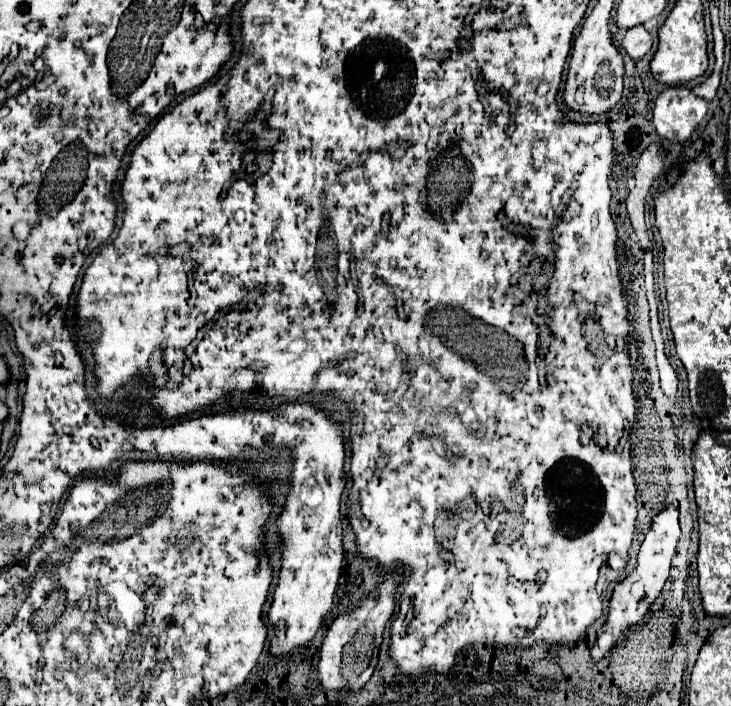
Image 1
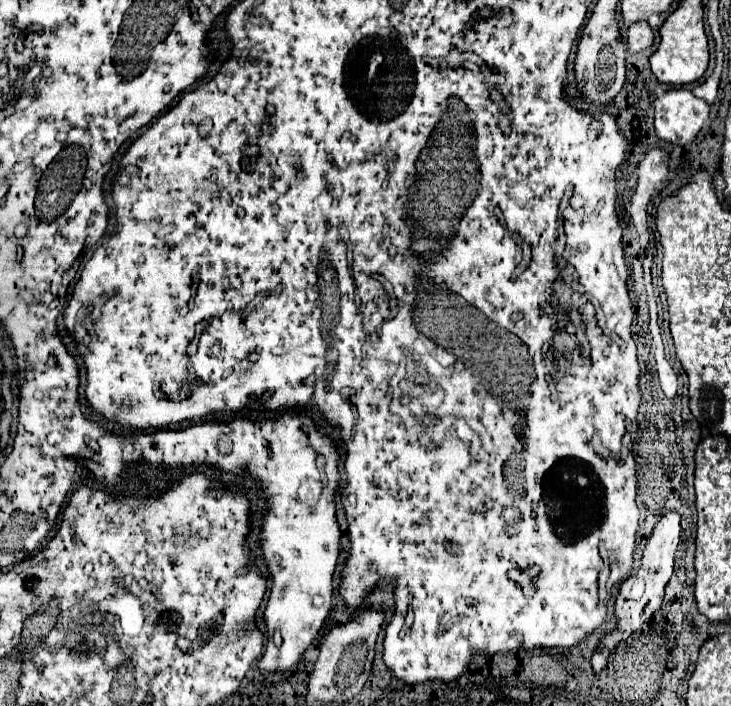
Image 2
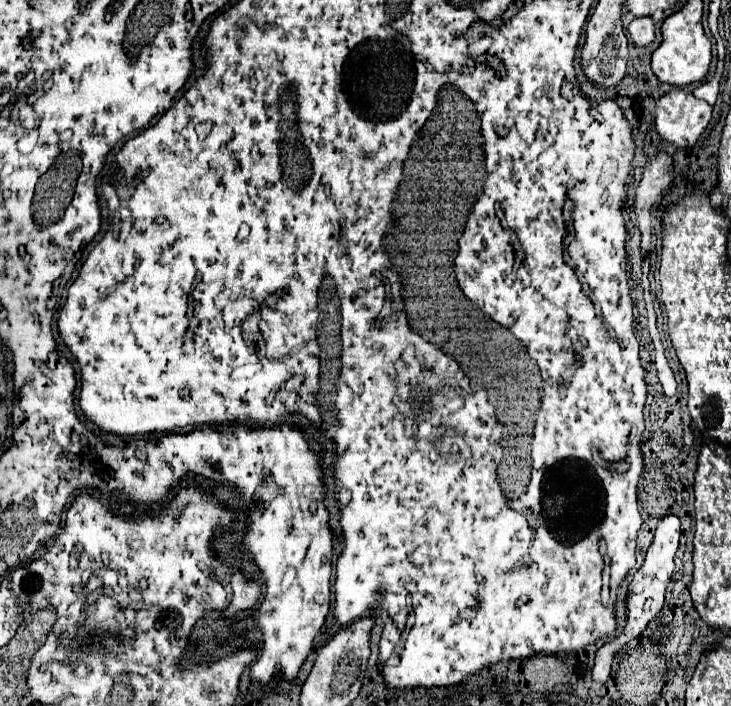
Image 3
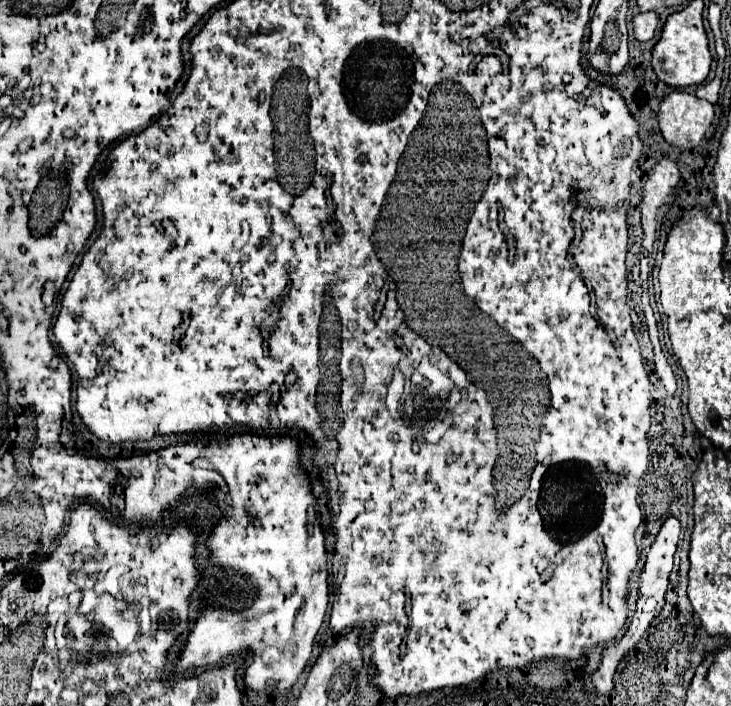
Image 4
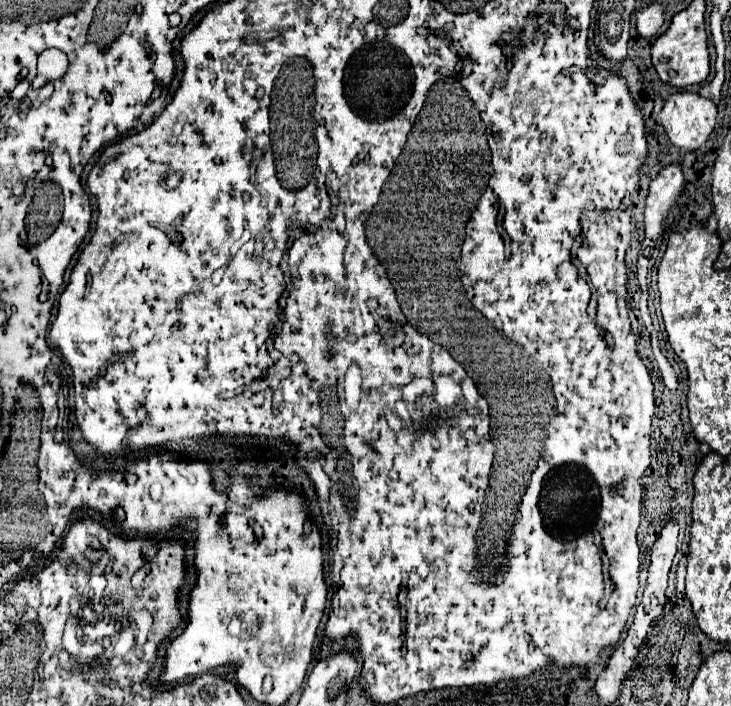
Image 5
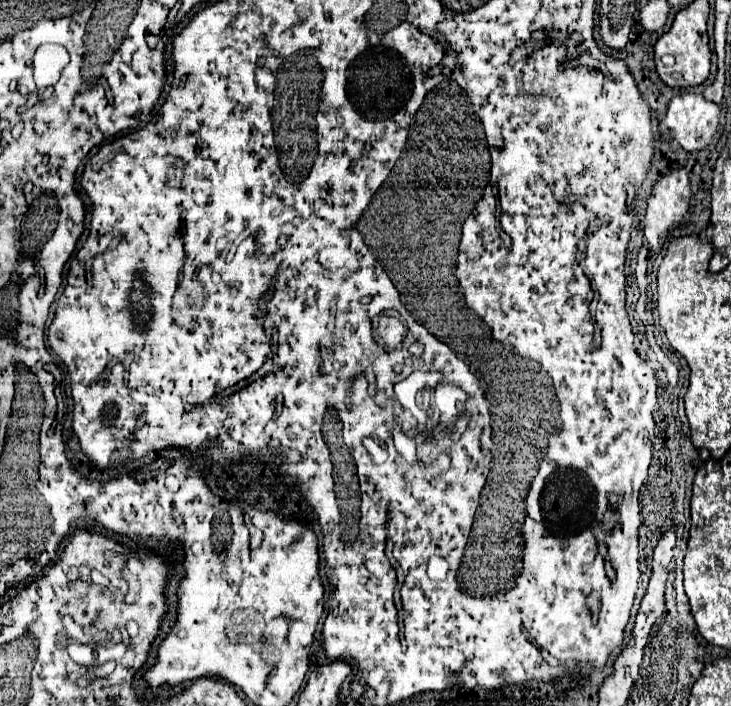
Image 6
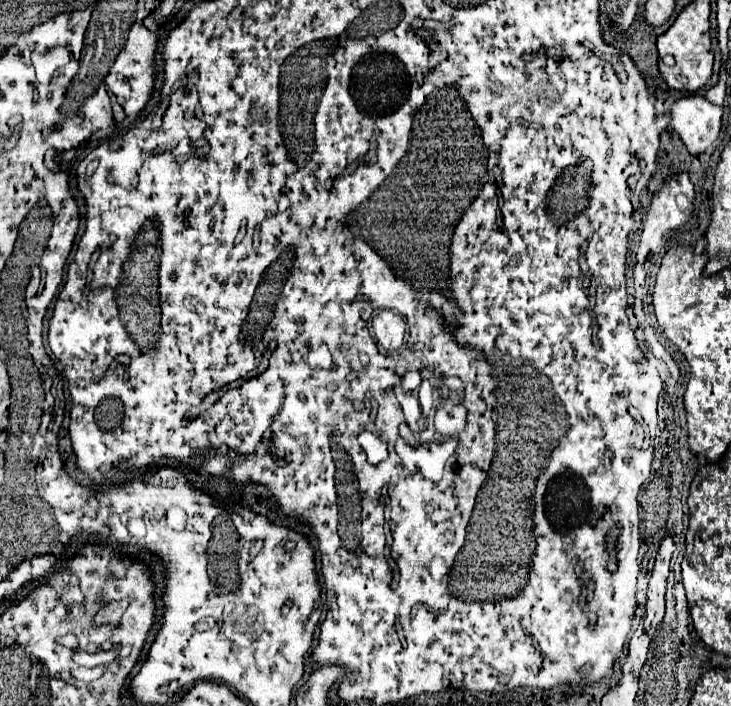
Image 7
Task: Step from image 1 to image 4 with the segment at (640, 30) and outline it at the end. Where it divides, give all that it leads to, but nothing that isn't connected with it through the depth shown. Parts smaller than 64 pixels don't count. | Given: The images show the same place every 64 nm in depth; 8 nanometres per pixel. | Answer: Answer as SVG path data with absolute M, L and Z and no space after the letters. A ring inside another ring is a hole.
M640 12L640 14L636 14L632 18L632 24L634 24L636 38L640 42L648 42L654 36L654 32L656 32L656 28L660 24L660 18L658 18L656 12Z

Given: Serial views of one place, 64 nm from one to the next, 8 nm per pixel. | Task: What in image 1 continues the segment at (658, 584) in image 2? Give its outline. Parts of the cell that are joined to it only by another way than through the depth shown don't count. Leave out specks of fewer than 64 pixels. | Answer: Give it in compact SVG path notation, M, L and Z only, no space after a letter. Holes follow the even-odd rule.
M666 508L662 510L654 522L652 522L652 528L650 532L646 534L644 542L642 542L642 548L640 548L640 554L638 554L638 566L636 570L626 576L616 588L614 588L614 594L612 594L612 600L610 600L610 610L608 610L608 620L606 624L598 630L598 638L596 638L596 644L592 646L592 660L594 662L600 662L616 644L616 640L626 632L630 630L632 626L636 626L648 612L650 612L650 606L656 602L656 598L660 596L668 576L670 576L670 564L672 564L672 556L676 552L676 544L678 544L678 538L680 538L680 526L678 526L678 510L676 508Z

